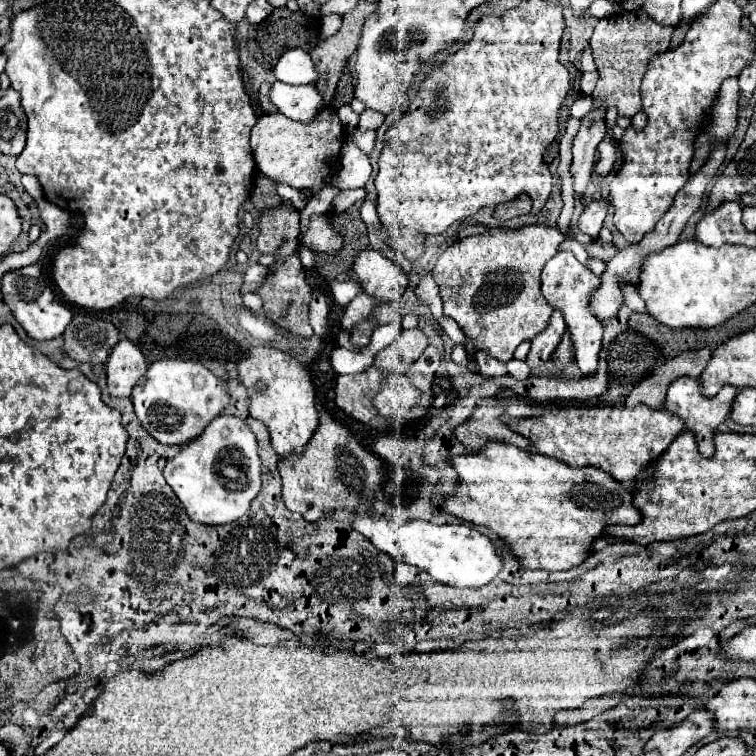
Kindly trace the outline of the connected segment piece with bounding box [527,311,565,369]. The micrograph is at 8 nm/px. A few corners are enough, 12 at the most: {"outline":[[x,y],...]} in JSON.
{"outline":[[553,311],[547,327],[531,341],[527,363],[541,365],[565,333],[563,315]]}

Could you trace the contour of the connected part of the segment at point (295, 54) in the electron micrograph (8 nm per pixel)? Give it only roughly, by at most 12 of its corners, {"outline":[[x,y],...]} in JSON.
{"outline":[[287,49],[273,73],[291,85],[315,83],[313,61],[303,49]]}

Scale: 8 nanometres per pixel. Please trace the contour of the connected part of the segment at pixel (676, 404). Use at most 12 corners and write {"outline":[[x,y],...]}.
{"outline":[[679,377],[667,389],[665,409],[697,435],[709,457],[713,433],[729,415],[737,389],[723,385],[701,395],[699,381]]}

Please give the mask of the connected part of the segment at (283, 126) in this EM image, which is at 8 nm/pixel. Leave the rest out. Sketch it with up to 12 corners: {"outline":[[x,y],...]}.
{"outline":[[325,107],[309,123],[261,115],[257,167],[315,197],[337,169],[345,127]]}

